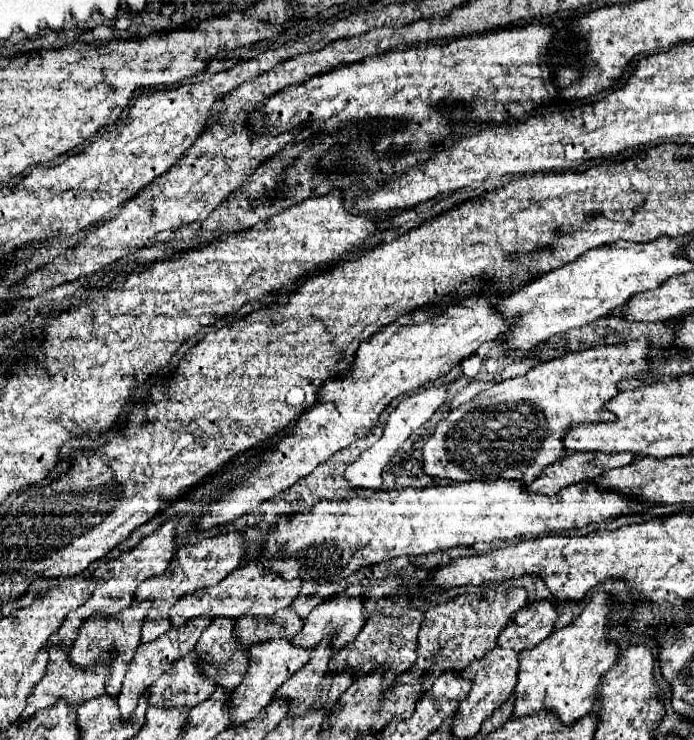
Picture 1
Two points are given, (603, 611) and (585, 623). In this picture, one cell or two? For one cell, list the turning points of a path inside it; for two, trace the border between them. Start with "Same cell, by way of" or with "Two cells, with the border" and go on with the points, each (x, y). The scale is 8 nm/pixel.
Same cell, by way of (594, 616)

